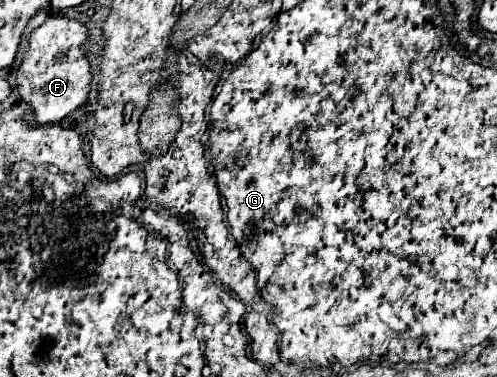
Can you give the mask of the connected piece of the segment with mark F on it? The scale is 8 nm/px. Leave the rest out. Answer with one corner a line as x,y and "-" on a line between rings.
51,17
29,33
29,49
17,69
17,91
31,107
33,123
57,123
87,101
87,93
91,91
91,75
83,49
85,41
87,29
79,21
67,17

